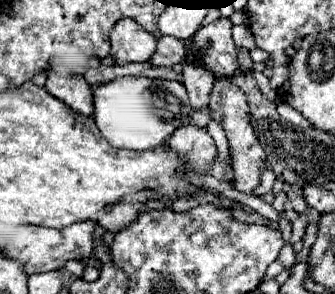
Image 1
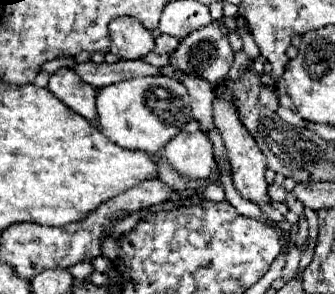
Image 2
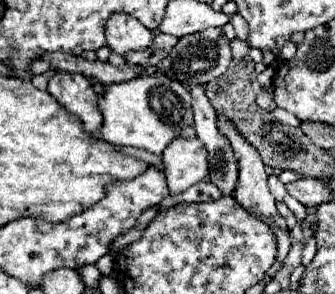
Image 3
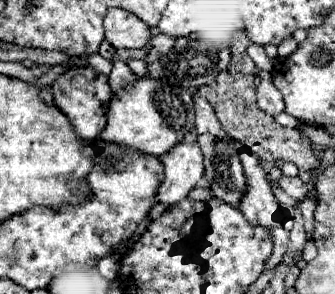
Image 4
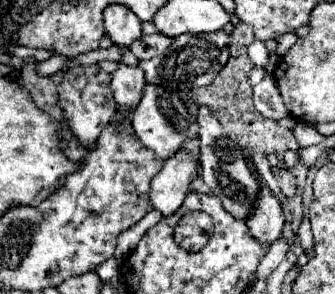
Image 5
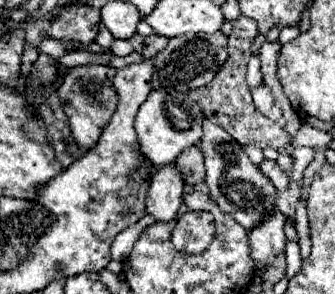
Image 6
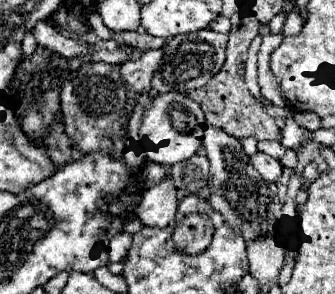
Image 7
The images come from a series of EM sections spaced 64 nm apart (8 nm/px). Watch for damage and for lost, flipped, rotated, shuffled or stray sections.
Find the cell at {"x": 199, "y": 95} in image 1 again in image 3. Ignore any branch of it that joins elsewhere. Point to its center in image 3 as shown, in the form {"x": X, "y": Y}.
{"x": 223, "y": 167}

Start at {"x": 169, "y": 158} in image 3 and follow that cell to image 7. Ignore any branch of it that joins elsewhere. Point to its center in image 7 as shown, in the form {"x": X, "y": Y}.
{"x": 157, "y": 208}

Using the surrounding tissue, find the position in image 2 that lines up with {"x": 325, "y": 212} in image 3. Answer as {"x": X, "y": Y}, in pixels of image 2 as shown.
{"x": 325, "y": 212}

